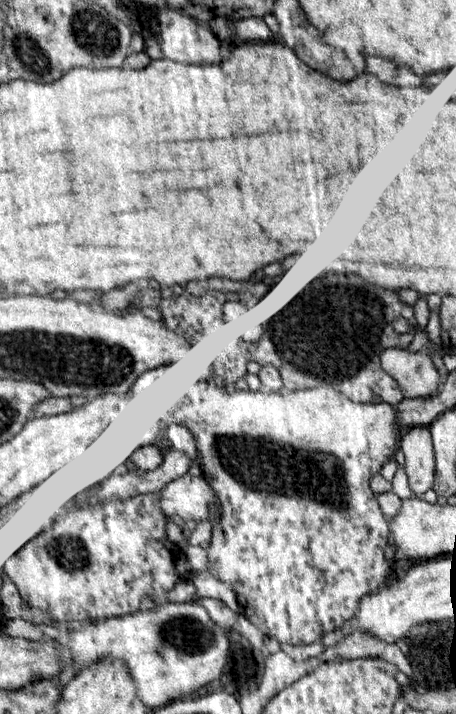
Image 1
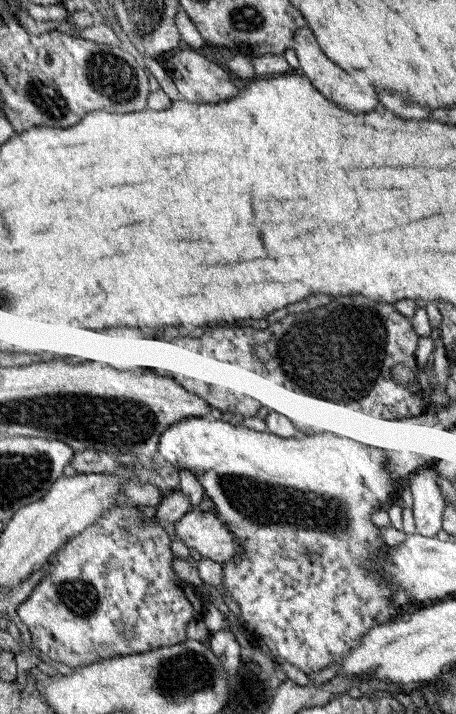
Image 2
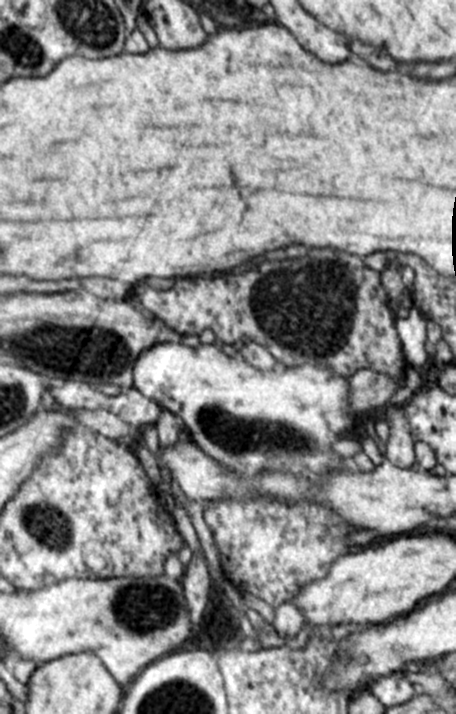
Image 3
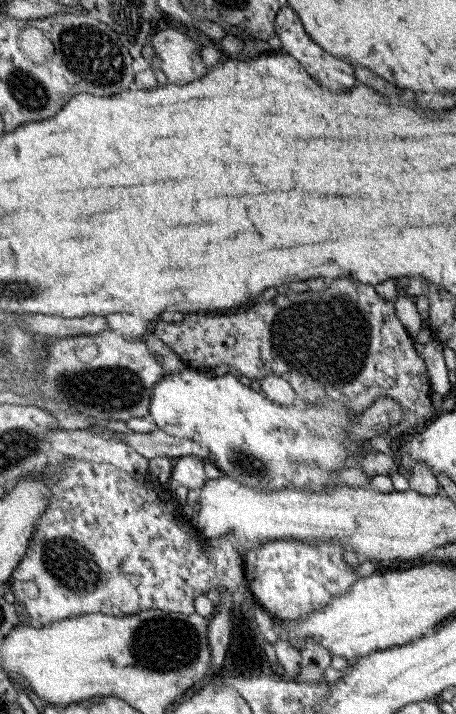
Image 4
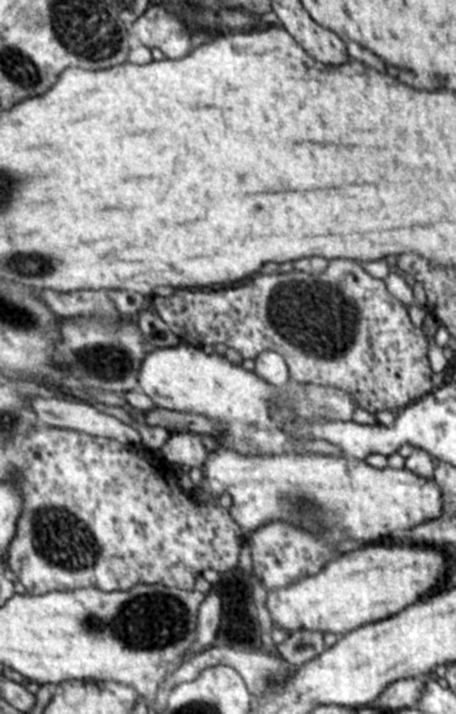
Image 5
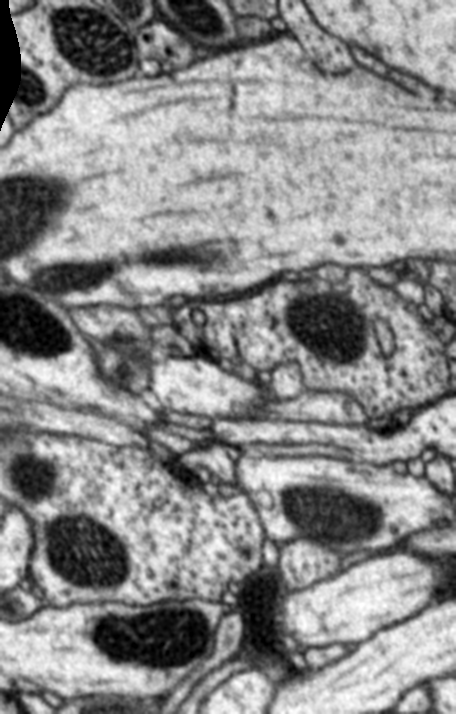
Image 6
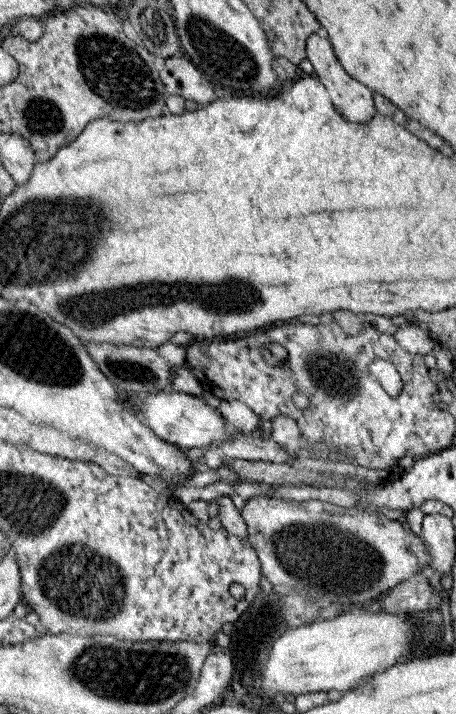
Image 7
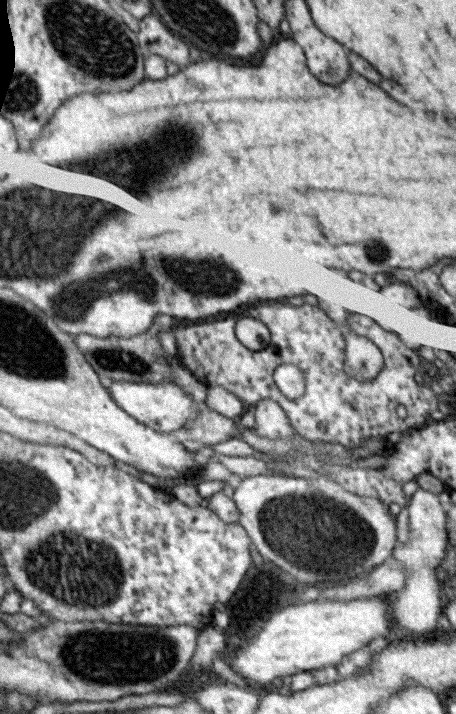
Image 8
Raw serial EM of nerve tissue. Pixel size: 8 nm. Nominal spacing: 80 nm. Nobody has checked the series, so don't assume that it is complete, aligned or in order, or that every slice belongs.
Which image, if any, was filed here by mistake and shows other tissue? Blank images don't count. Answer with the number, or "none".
none

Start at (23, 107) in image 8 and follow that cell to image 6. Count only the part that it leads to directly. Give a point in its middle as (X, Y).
(34, 56)

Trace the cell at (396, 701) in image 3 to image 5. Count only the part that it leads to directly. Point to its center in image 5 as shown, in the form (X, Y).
(404, 694)

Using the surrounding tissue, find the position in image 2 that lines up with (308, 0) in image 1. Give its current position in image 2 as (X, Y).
(325, 34)

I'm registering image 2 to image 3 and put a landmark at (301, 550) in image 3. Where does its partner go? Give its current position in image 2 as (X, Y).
(329, 614)

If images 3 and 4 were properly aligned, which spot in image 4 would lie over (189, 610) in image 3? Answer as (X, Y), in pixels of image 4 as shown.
(217, 643)

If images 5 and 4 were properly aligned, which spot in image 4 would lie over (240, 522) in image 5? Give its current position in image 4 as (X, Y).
(247, 547)

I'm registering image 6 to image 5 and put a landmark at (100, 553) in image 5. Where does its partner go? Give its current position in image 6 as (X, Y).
(122, 566)

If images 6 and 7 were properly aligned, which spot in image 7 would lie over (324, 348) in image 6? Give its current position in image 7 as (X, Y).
(329, 394)

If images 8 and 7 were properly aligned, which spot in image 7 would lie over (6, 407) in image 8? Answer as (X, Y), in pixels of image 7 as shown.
(24, 413)

